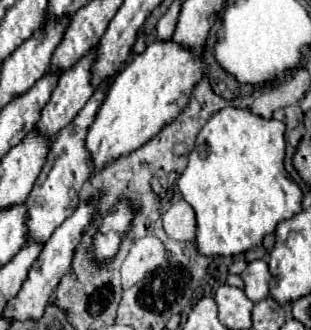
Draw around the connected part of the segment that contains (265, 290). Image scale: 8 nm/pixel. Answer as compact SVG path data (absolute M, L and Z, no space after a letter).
M266 260L250 262L240 276L244 280L244 292L252 302L260 302L270 294L272 274L268 270L268 262Z

